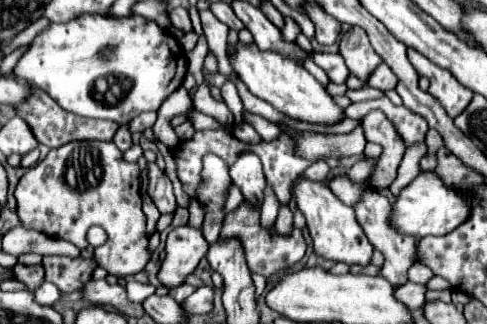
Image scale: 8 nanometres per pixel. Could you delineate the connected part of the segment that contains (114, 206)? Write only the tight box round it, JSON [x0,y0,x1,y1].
[16,140,150,278]

